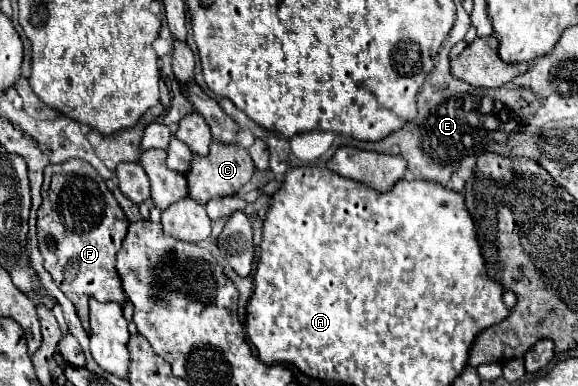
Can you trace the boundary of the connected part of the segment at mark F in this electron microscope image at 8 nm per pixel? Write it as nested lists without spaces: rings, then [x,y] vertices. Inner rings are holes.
[[[80,159],[48,165],[44,169],[42,197],[44,203],[38,209],[38,243],[44,267],[64,295],[80,309],[78,317],[88,329],[88,297],[124,305],[124,291],[114,265],[128,231],[128,219],[106,187],[106,181],[92,165]]]

